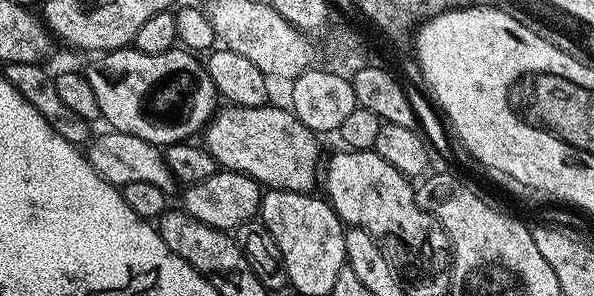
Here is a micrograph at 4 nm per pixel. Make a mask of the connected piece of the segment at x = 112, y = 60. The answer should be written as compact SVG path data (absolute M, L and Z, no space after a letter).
M128 46L120 51L105 52L95 59L98 60L90 68L85 68L84 74L88 85L92 85L92 93L96 93L102 119L110 122L109 126L113 130L132 133L132 137L144 137L144 141L156 143L165 149L172 143L187 142L211 122L216 111L214 82L210 80L210 75L197 54L185 49L171 49L155 55L145 55L133 46Z

